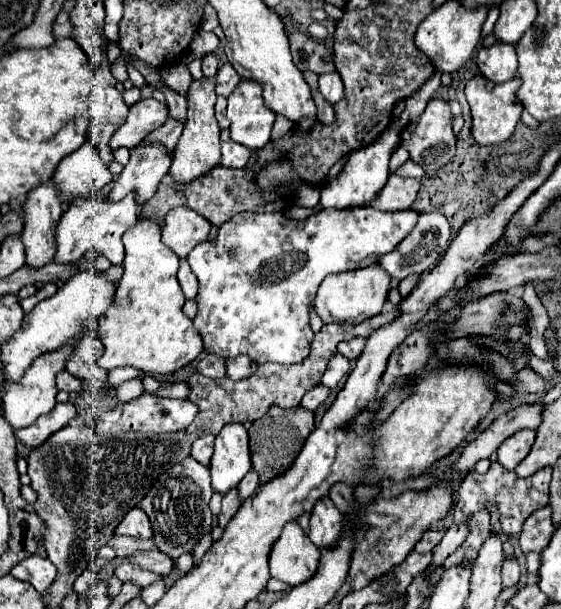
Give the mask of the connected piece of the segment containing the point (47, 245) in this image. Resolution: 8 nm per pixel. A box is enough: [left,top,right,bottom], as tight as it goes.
[21,179,63,267]

